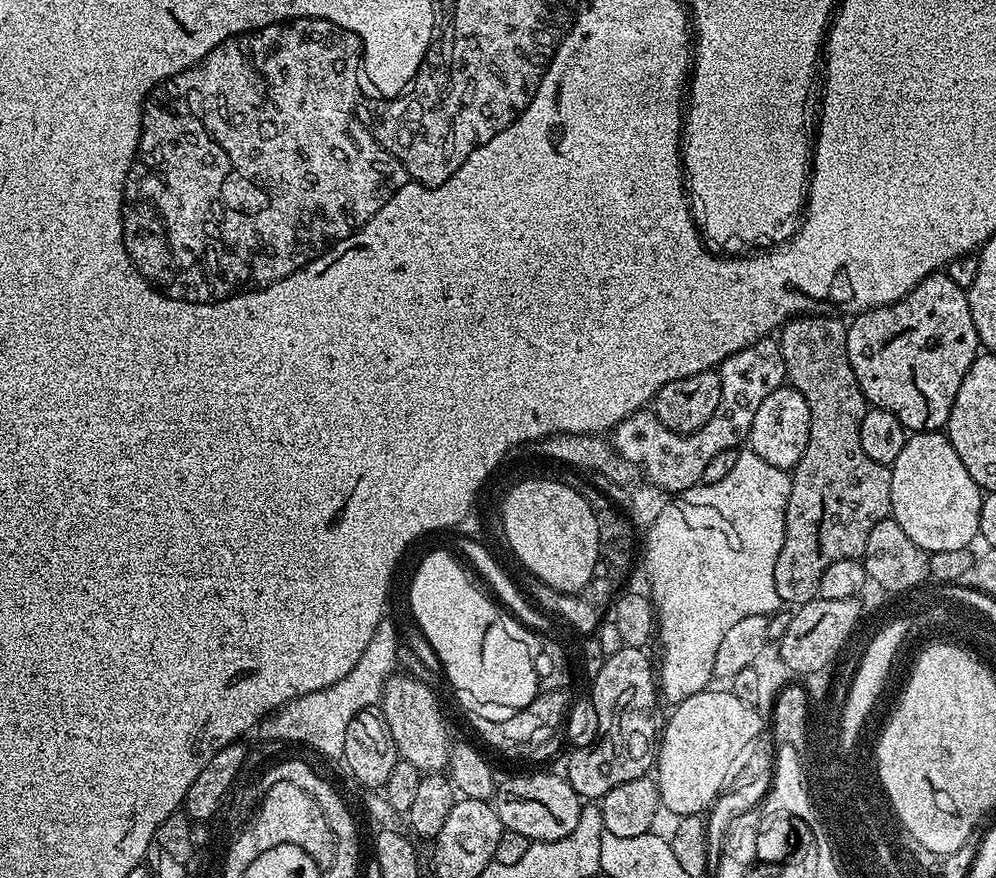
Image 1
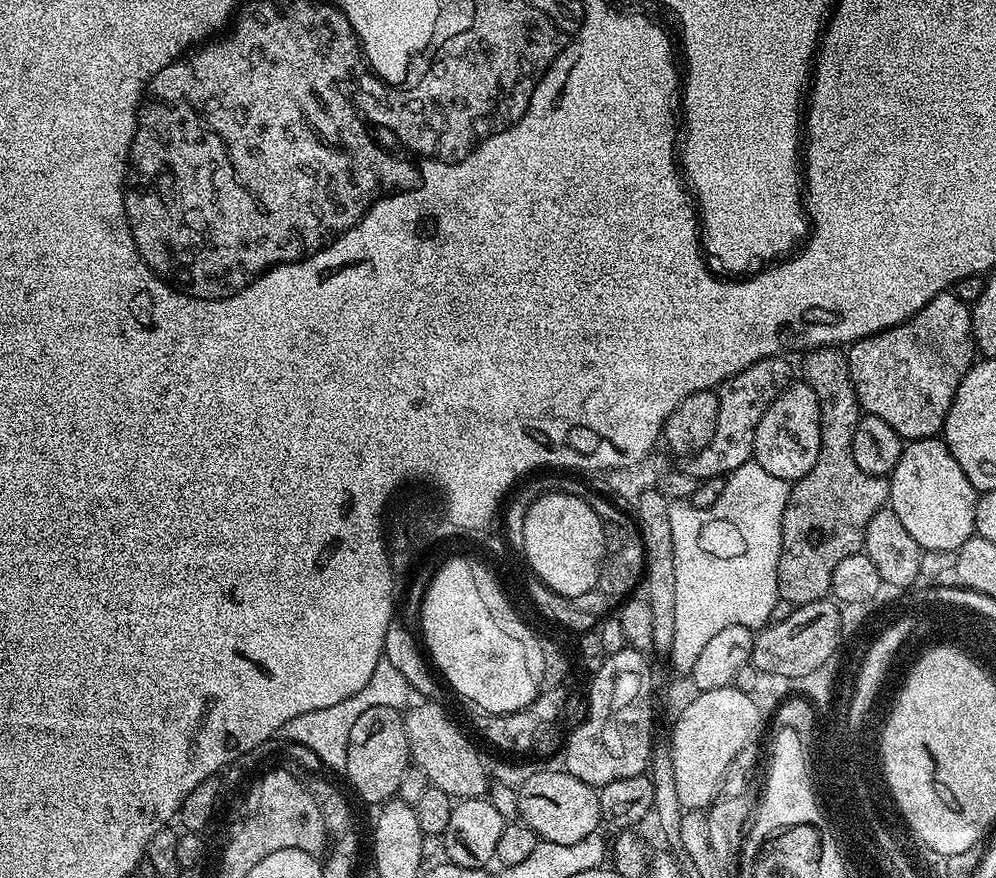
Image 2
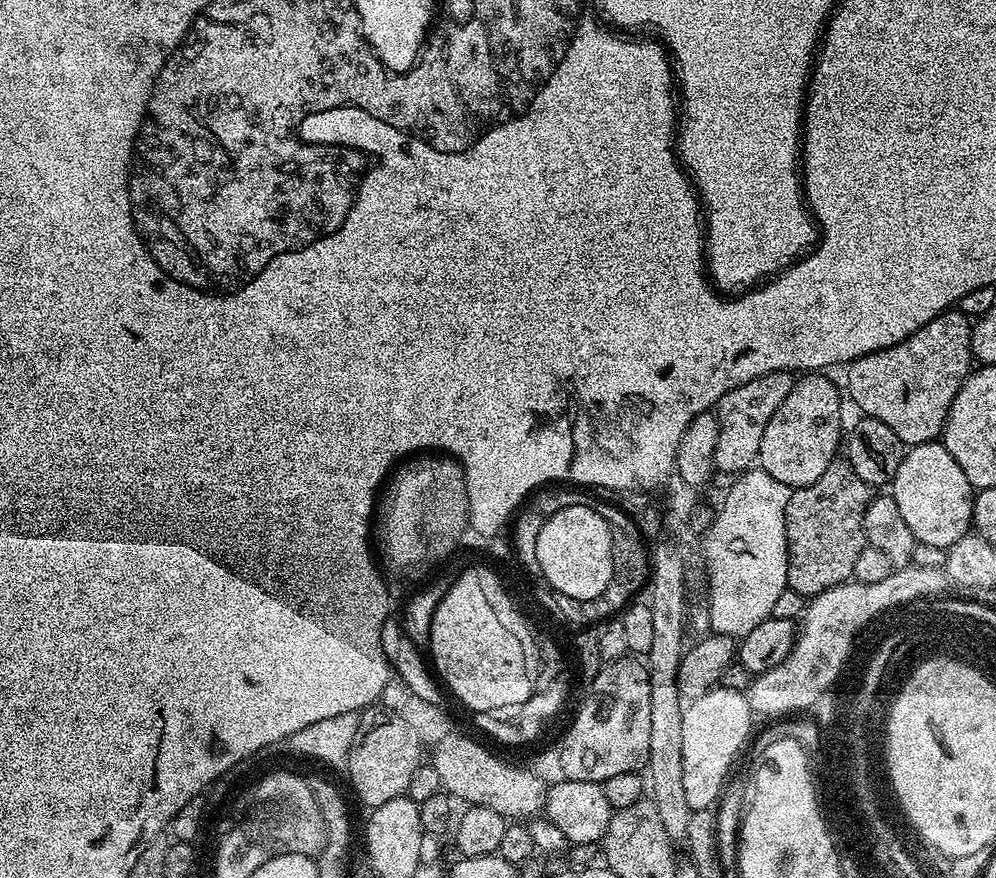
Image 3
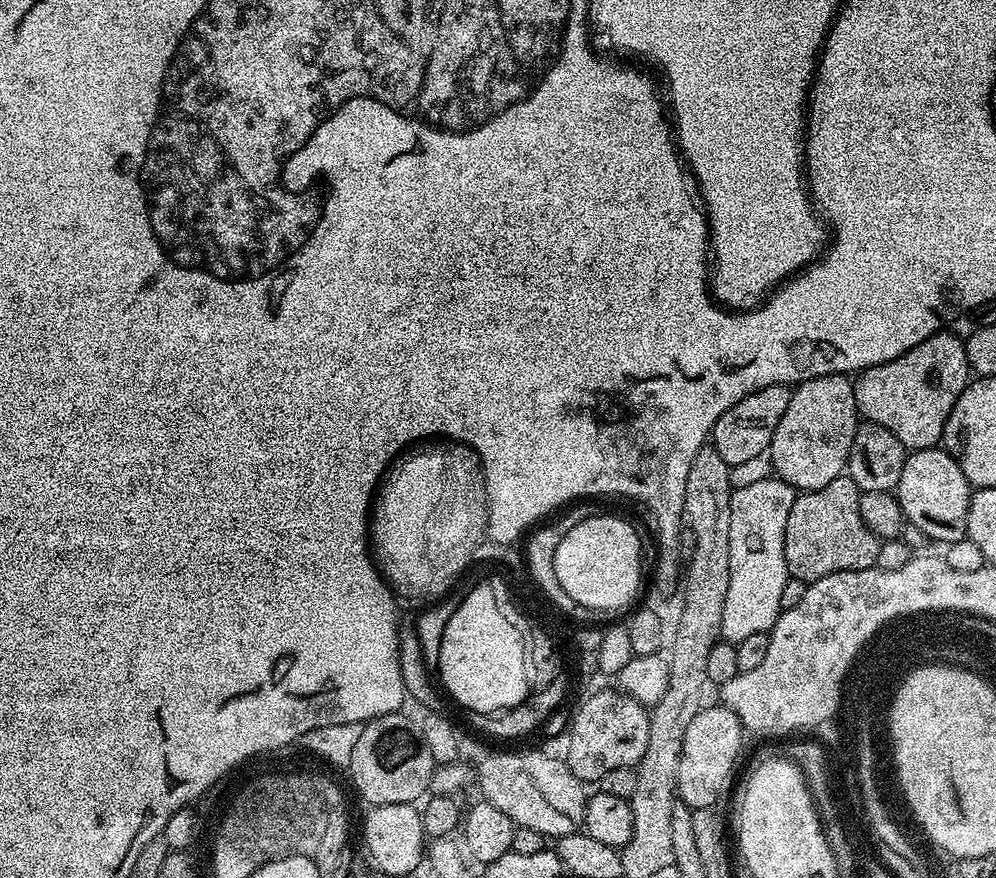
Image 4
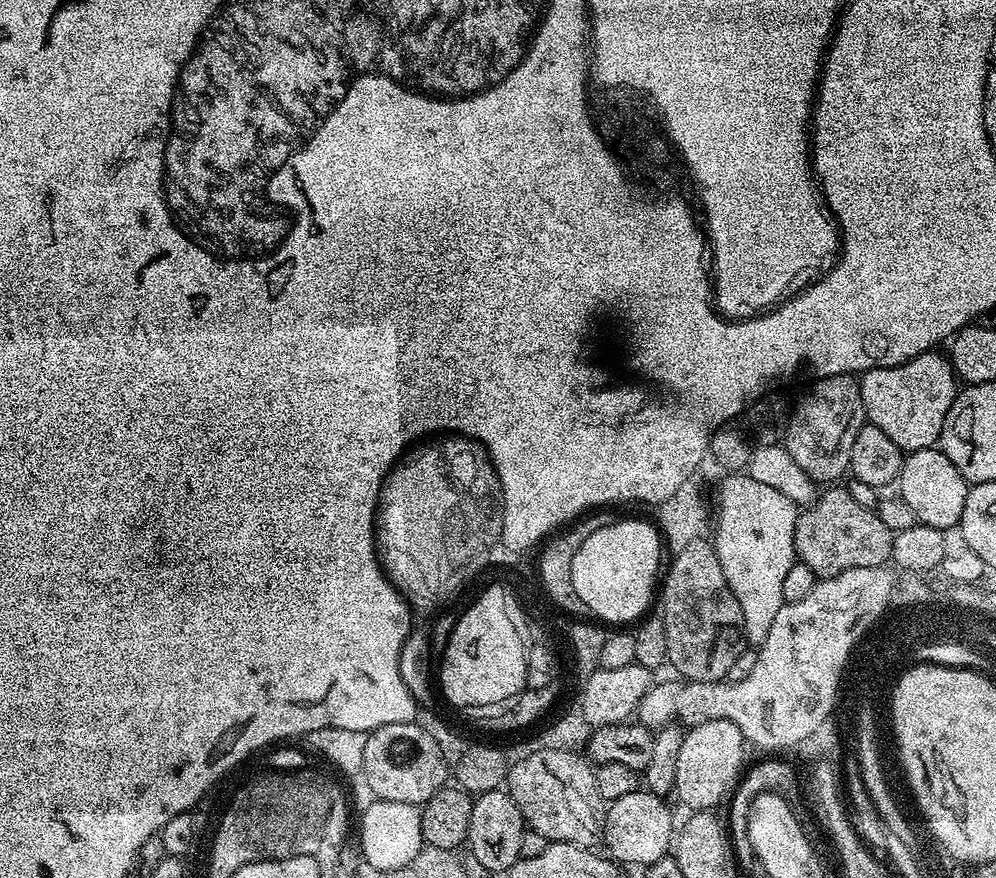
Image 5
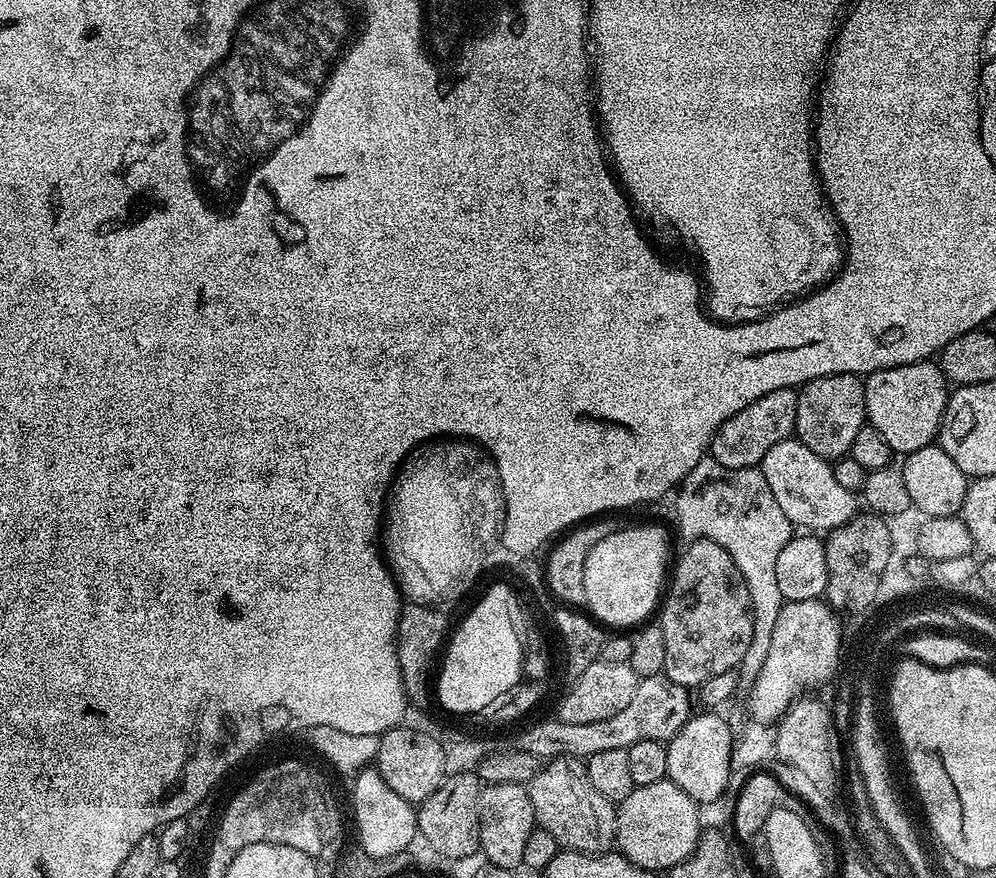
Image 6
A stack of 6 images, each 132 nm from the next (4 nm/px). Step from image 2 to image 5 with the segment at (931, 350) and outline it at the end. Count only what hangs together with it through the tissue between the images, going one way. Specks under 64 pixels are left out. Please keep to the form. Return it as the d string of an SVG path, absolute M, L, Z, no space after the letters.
M923 352L893 368L872 368L859 377L867 423L878 426L905 454L939 445L946 414L956 400L956 369L947 355L938 353Z

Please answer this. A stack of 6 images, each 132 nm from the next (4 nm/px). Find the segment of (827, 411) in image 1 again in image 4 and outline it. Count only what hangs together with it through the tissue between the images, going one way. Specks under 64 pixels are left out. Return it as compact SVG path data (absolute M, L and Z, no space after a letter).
M845 474L818 490L797 495L794 506L790 506L790 518L786 518L784 543L791 579L813 582L840 571L876 567L882 542L862 522L862 510L858 510L860 493L860 487Z

